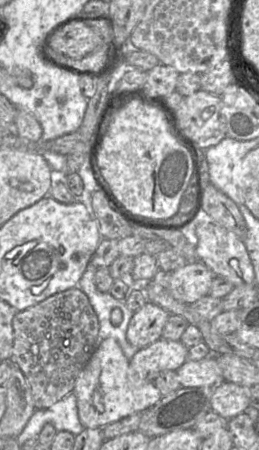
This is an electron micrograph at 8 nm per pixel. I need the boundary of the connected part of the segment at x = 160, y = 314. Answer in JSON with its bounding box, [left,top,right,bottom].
[126,302,170,349]

